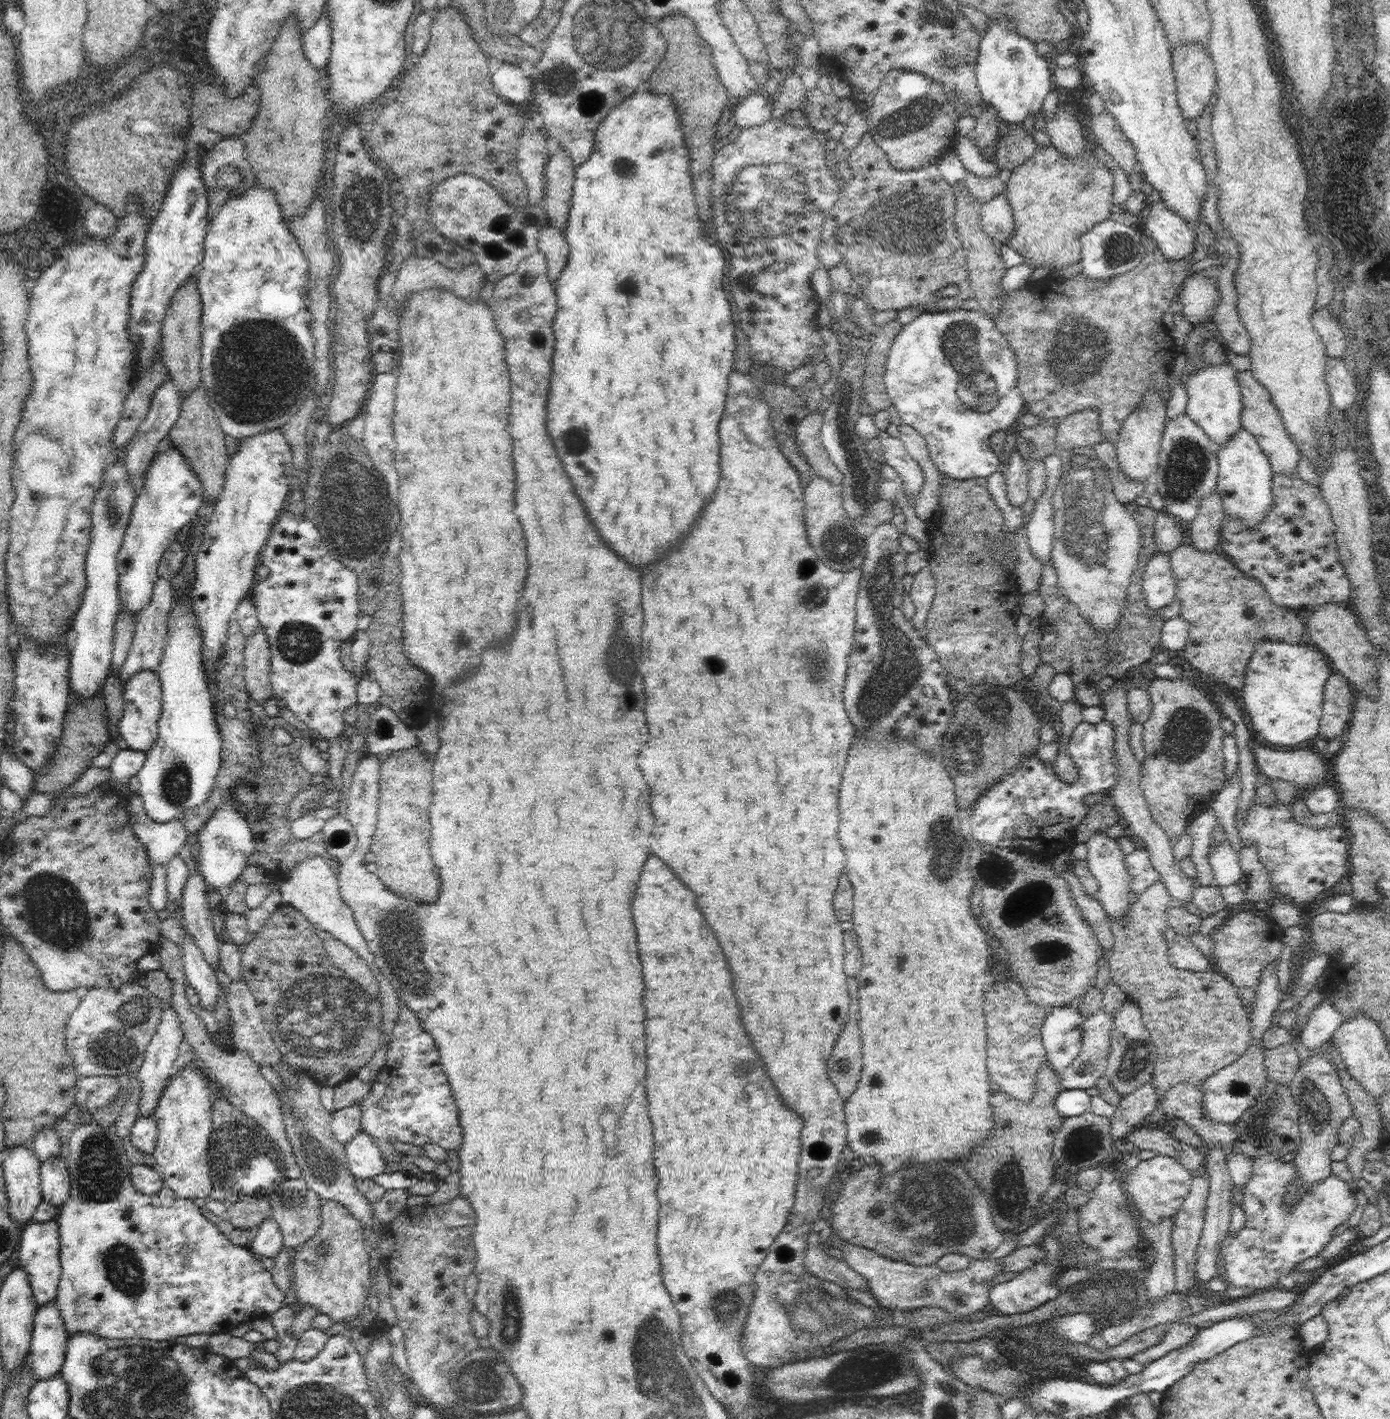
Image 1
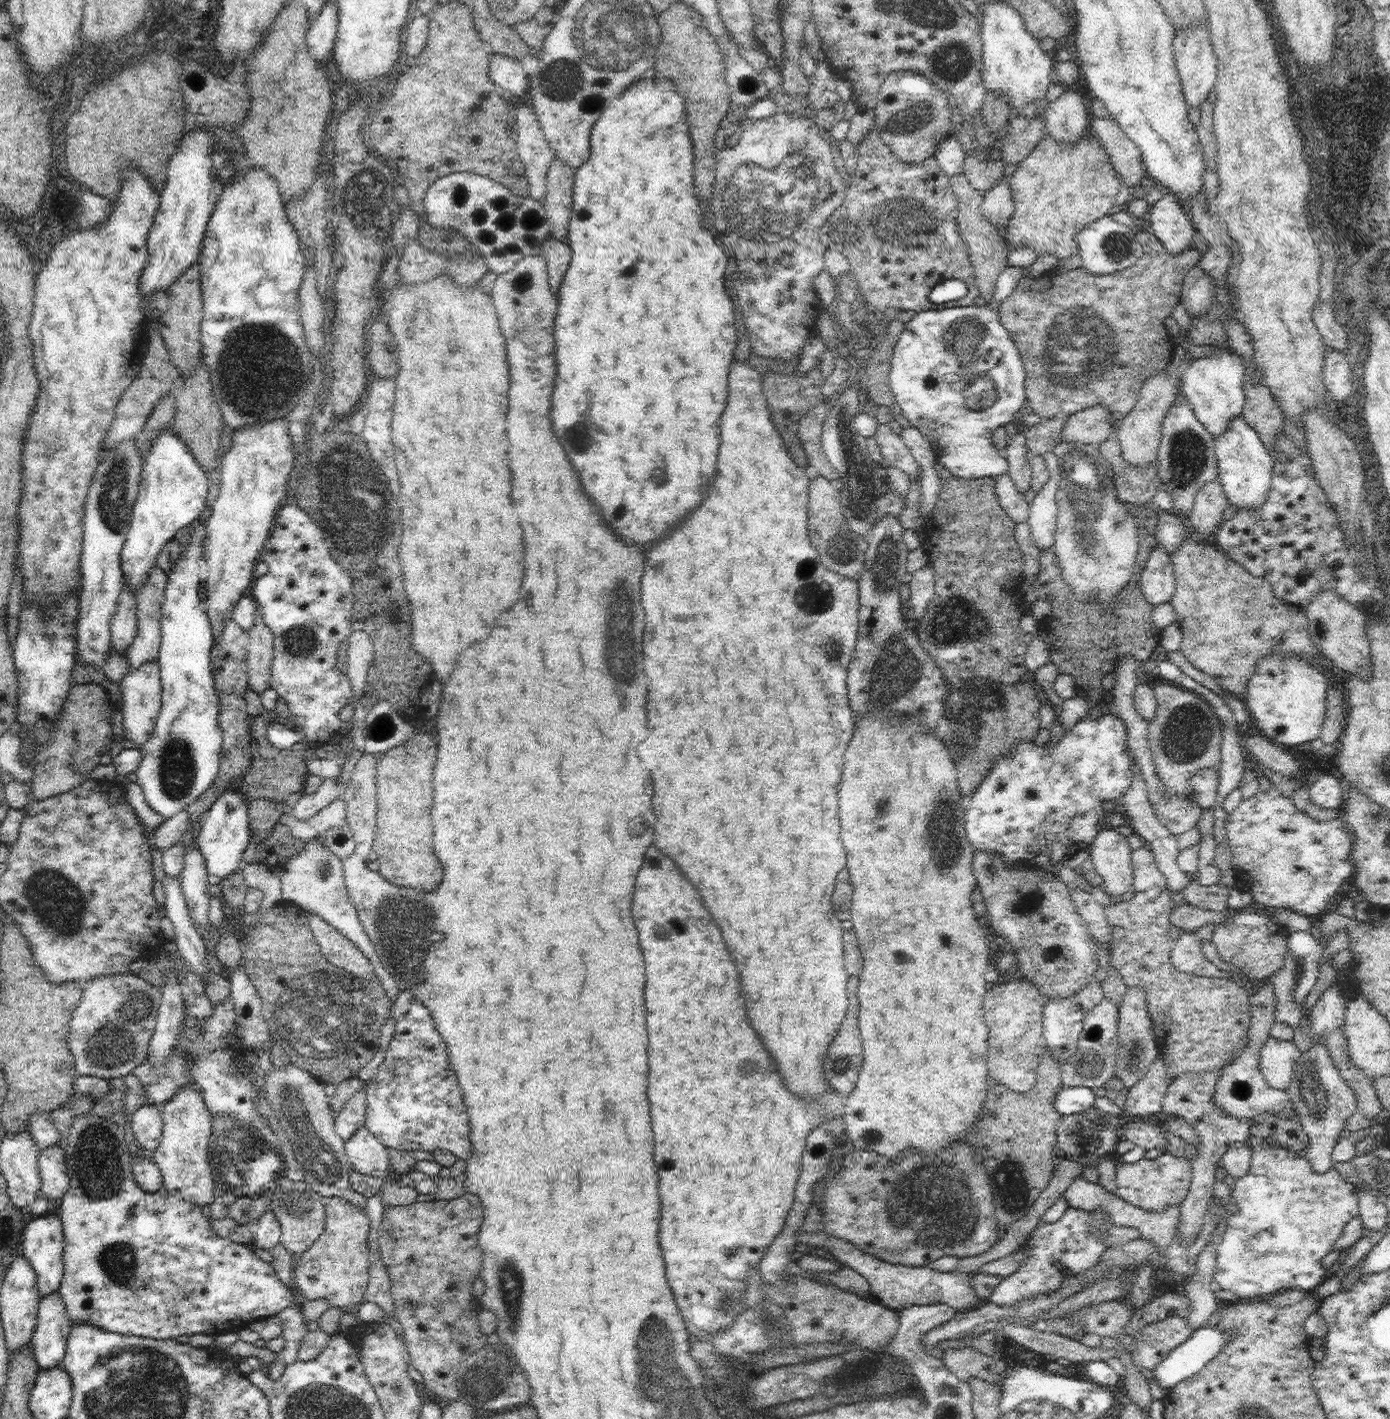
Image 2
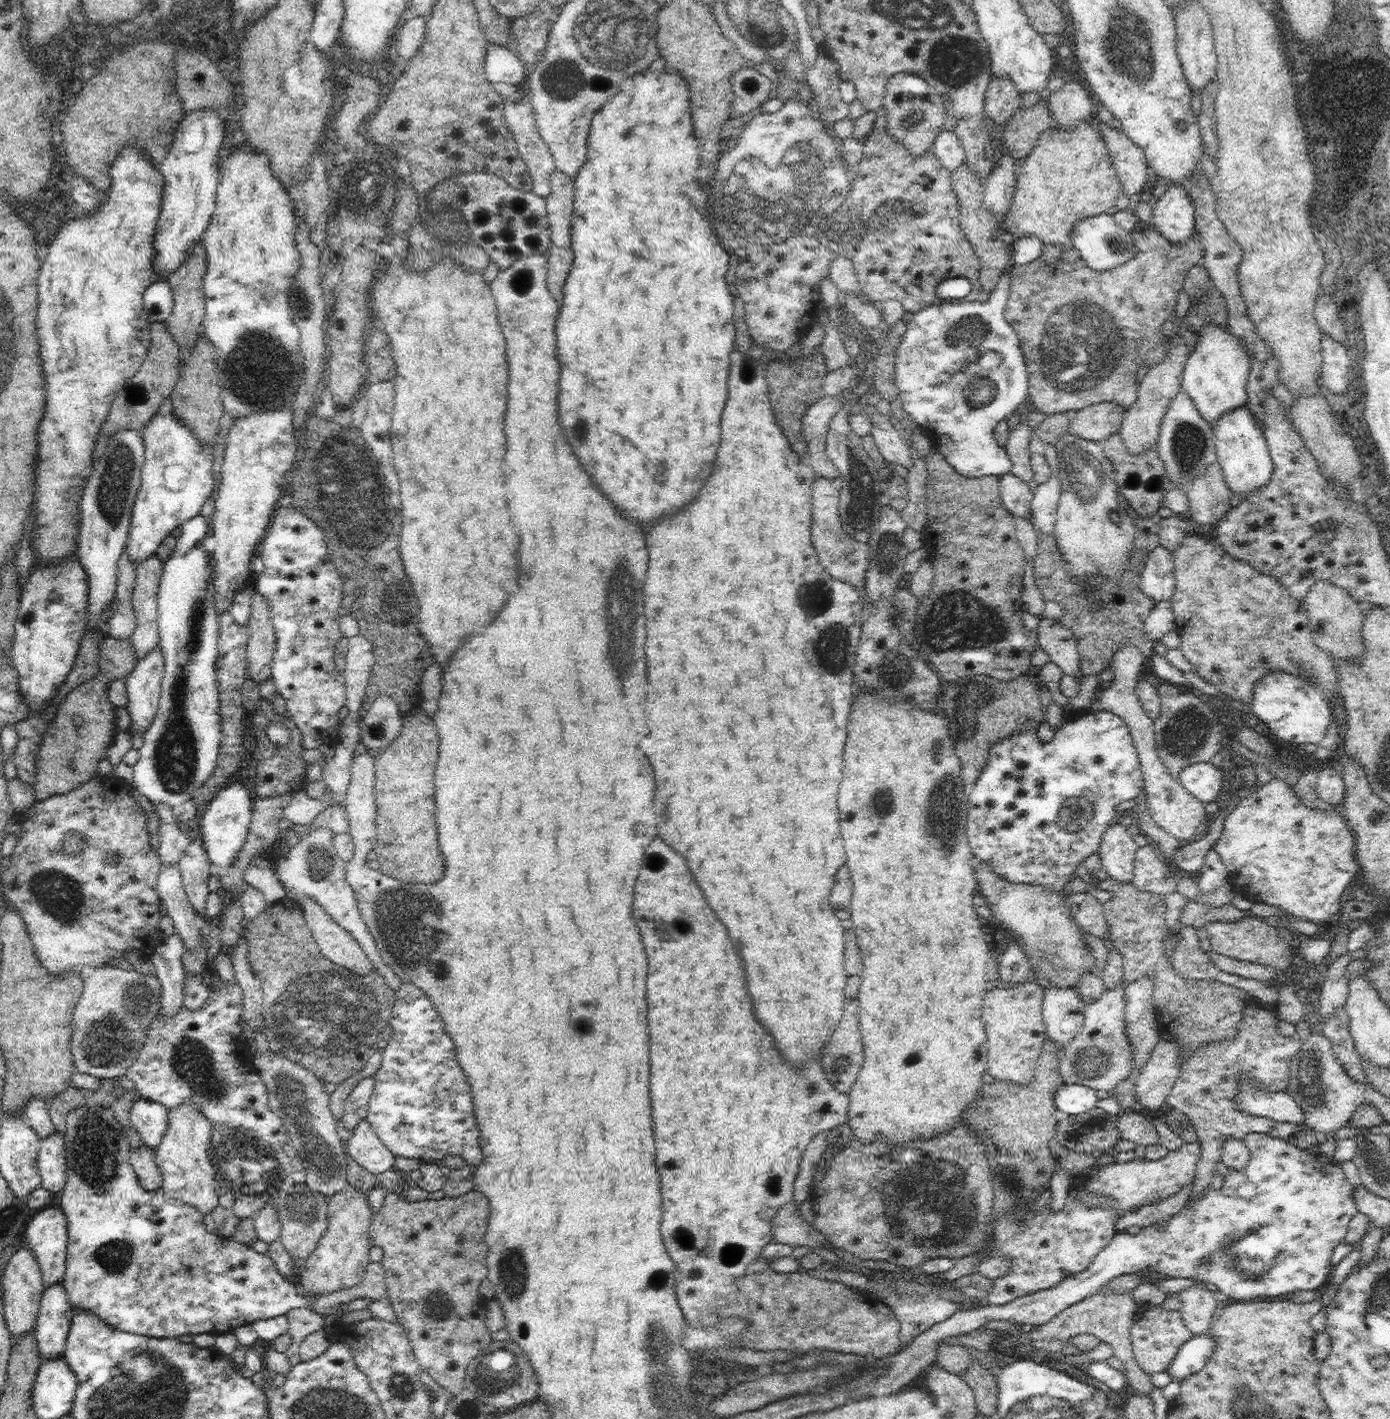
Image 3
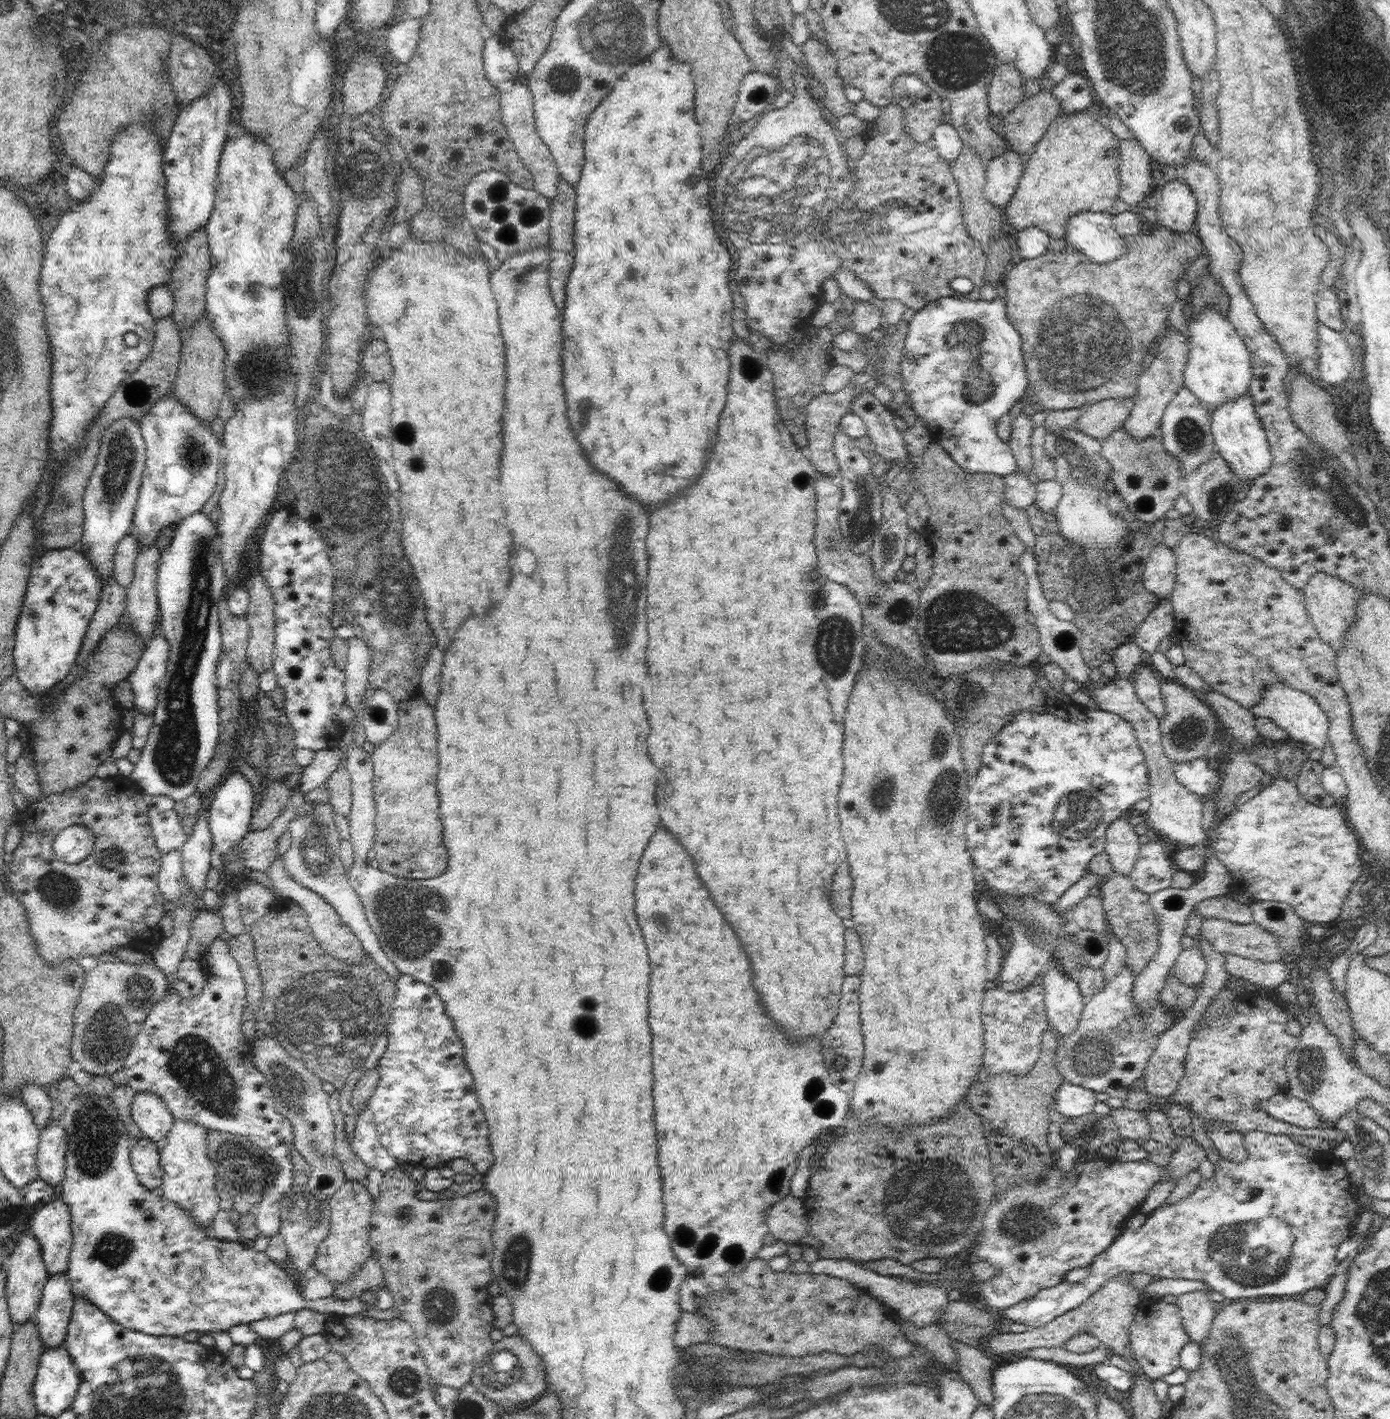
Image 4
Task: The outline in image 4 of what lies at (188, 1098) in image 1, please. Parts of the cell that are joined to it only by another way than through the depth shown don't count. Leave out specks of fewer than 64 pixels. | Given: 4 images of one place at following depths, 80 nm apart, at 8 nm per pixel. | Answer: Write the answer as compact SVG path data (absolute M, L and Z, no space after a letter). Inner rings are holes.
M175 1118L163 1142L165 1147L159 1151L159 1165L163 1170L160 1193L185 1210L194 1224L206 1231L214 1222L221 1199L214 1186L219 1176L209 1157L208 1131L195 1122Z

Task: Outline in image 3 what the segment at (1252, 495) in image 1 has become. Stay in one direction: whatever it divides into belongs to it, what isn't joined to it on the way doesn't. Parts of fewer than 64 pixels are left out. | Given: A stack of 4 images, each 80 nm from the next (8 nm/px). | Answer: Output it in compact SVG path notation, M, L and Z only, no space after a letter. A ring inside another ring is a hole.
M1247 405L1225 412L1213 427L1217 461L1222 467L1224 481L1233 495L1248 497L1262 486L1270 483L1274 472L1273 460L1265 439L1265 434L1254 421L1254 415Z

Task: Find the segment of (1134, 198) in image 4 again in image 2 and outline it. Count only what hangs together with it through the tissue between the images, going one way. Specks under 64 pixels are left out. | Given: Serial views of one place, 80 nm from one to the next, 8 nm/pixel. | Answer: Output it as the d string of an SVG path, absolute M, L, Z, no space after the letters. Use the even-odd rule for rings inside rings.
M1108 115L1091 117L1090 123L1089 131L1094 133L1095 138L1107 152L1118 176L1130 188L1133 188L1137 182L1142 183L1141 180L1146 172L1138 145L1128 139L1117 124L1117 120Z

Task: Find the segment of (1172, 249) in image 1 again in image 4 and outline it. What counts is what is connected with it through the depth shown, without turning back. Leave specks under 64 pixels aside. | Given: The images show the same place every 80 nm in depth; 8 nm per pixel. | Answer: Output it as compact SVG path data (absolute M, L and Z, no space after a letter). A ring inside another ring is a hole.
M1172 179L1168 181L1164 188L1158 192L1159 204L1155 207L1157 212L1157 220L1159 224L1174 232L1188 233L1190 226L1194 224L1197 217L1197 200L1190 187L1183 182L1183 179Z

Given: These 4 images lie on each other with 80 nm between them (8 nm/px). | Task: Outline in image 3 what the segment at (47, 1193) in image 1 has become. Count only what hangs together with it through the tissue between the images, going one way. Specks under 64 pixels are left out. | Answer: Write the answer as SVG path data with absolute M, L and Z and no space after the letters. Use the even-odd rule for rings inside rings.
M53 1132L48 1138L39 1140L39 1151L37 1154L36 1164L41 1176L41 1186L46 1190L58 1195L66 1184L68 1175L66 1174L66 1145L64 1134Z

